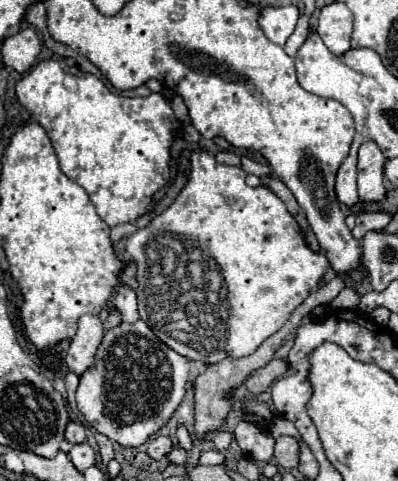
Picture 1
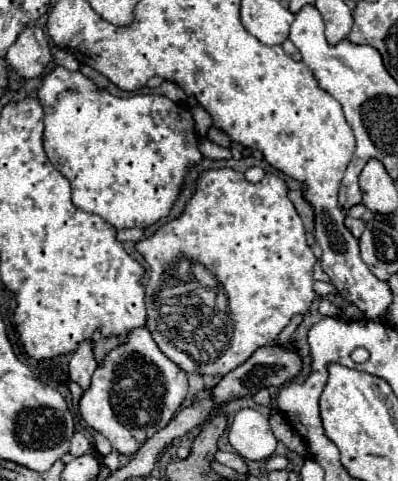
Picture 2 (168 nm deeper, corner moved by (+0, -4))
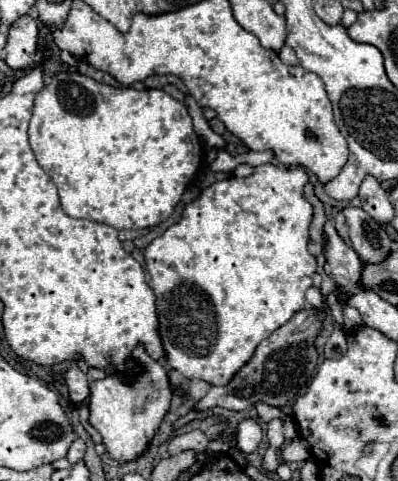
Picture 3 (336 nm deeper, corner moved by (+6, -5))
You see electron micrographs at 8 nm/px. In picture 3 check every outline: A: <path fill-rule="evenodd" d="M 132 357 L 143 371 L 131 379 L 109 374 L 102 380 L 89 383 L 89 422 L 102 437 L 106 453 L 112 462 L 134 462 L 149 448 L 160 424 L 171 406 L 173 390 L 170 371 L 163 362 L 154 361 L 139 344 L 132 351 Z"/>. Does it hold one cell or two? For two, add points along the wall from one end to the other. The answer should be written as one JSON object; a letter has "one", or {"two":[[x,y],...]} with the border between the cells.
{"A":"one"}

